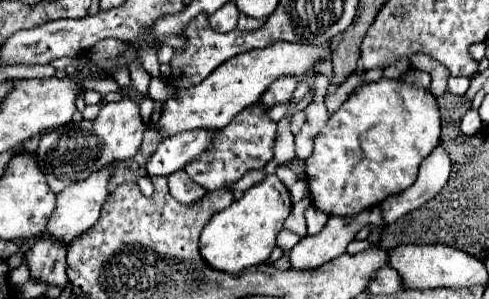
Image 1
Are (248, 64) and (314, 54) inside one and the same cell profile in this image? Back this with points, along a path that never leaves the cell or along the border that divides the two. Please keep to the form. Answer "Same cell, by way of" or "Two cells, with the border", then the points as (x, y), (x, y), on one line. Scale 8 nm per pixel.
Same cell, by way of (254, 69)

